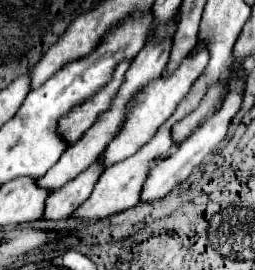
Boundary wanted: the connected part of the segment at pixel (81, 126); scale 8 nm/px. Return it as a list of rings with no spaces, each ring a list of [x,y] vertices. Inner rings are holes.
[[[122,60],[116,68],[114,68],[114,74],[110,78],[110,82],[100,90],[96,92],[90,100],[86,100],[82,106],[74,106],[66,116],[62,116],[58,120],[58,126],[56,126],[56,134],[68,144],[76,144],[84,132],[88,128],[92,128],[98,118],[110,110],[112,106],[112,98],[118,94],[118,88],[122,86],[122,80],[126,76],[126,70],[130,68],[132,60]]]

